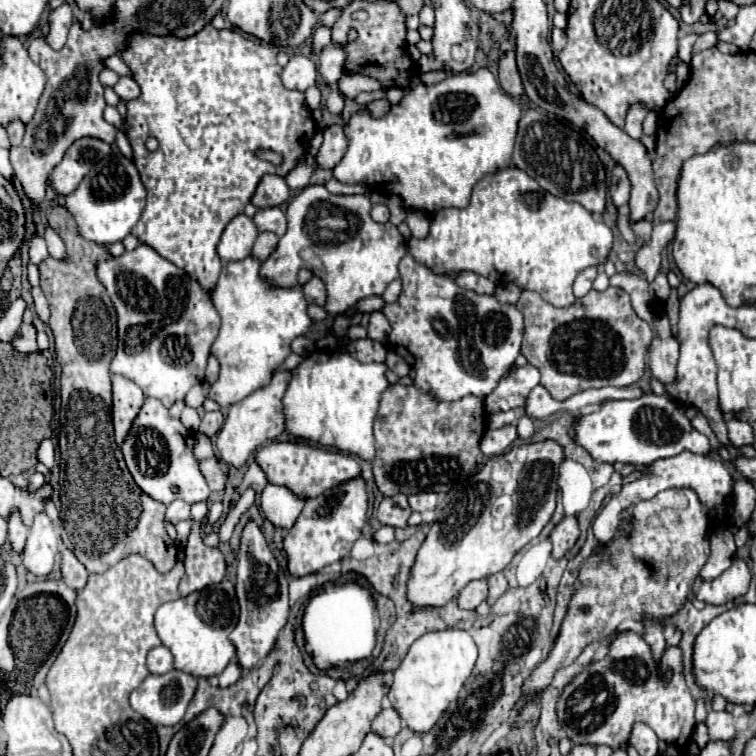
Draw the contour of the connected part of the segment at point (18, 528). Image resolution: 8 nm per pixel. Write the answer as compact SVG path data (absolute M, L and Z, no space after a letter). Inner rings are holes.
M14 514L8 524L10 524L10 534L8 534L8 538L10 538L12 550L14 550L16 554L22 554L24 544L26 544L26 534L28 534L28 530L26 530L26 526L22 524L22 520L20 520L18 514Z

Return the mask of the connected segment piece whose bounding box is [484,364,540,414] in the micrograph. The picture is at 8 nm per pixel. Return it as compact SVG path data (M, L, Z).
M526 364L518 370L514 370L508 378L502 378L498 388L494 392L490 392L484 398L484 406L486 412L494 414L494 412L502 412L502 410L510 410L516 406L524 406L528 392L540 382L540 372L536 366Z

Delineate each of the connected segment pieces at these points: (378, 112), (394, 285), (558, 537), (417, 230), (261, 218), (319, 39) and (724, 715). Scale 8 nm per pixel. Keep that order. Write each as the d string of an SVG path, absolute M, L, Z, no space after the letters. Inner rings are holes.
M384 98L384 100L376 100L372 104L366 104L364 110L372 116L372 118L380 118L380 116L386 116L388 114L388 108L390 108L390 102Z
M396 279L388 285L388 288L382 295L382 298L384 298L384 301L386 303L394 303L398 299L401 290L402 290L401 280Z
M564 516L562 522L552 530L550 540L552 540L552 556L554 558L562 558L578 540L580 536L580 526L576 516Z
M408 212L408 218L406 218L406 224L410 226L412 230L412 236L414 238L424 238L428 234L428 226L430 226L430 220L424 212Z
M262 208L254 216L254 224L258 232L274 232L276 236L284 236L286 232L286 216L280 208Z
M318 26L316 32L314 32L314 38L312 38L312 52L314 54L320 54L324 46L330 44L330 28L324 28L324 26Z
M710 710L706 716L706 726L712 742L730 742L736 734L734 716L728 712L714 712Z

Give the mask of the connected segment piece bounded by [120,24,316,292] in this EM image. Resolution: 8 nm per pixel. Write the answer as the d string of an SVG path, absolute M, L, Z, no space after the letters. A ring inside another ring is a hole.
M208 24L202 32L190 38L132 34L128 48L120 56L132 68L134 80L142 90L136 100L126 102L130 124L126 136L134 150L134 164L148 192L146 208L132 234L196 278L204 292L212 292L222 270L216 252L222 230L234 216L244 212L244 206L250 202L264 174L286 176L296 162L306 156L316 124L306 108L304 94L298 90L286 90L280 82L282 68L270 46L254 38L250 40L238 30L216 30ZM148 136L158 140L158 150L148 152ZM258 148L268 148L280 154L284 158L282 164L274 166L256 158L254 150Z

